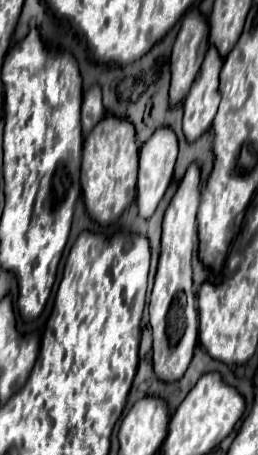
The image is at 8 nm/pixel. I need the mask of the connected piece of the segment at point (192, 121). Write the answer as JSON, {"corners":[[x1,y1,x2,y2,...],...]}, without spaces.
{"corners":[[215,46,209,48,203,66,191,86,191,92,185,98,185,116,183,116,183,132,187,142,195,142,203,132,211,128,211,122,219,108,219,72,223,60,219,58]]}

